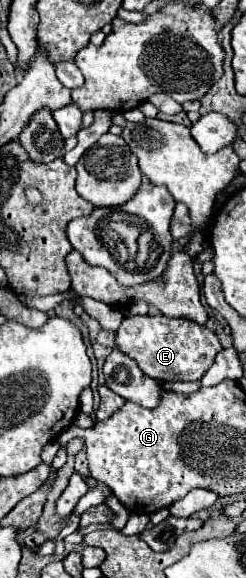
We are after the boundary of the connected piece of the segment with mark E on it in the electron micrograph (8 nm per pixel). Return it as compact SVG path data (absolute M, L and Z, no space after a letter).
M163 314L125 318L117 330L115 342L123 354L137 360L143 374L165 382L199 380L203 370L211 366L211 360L221 350L217 334L207 326L199 326L183 318L167 318Z

